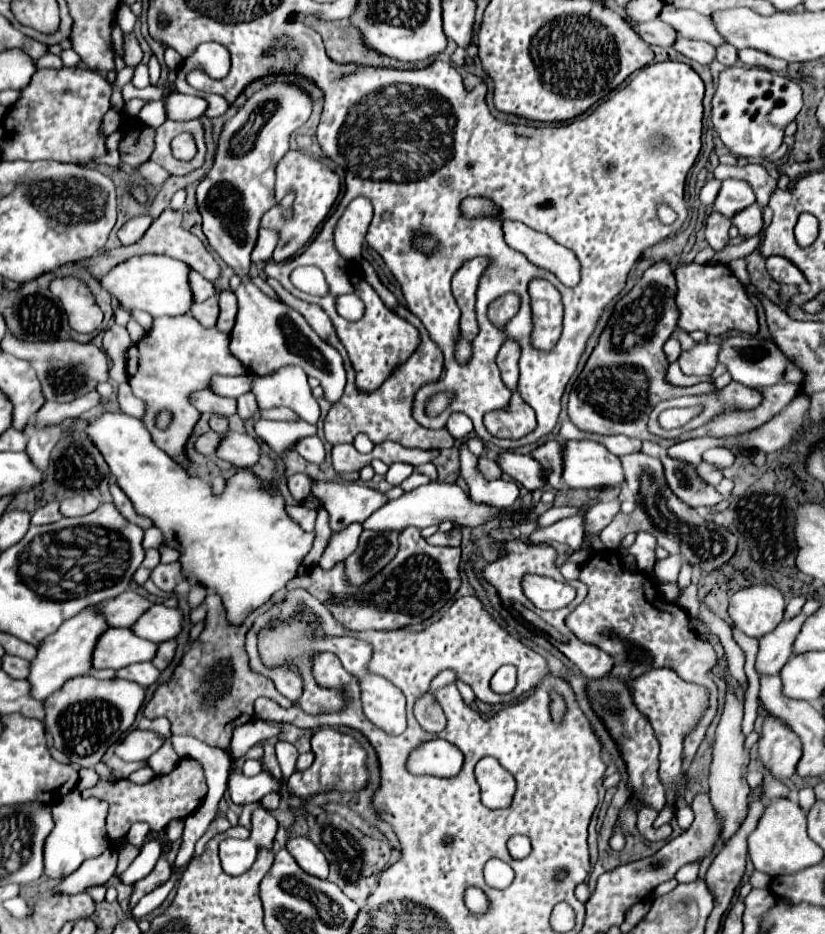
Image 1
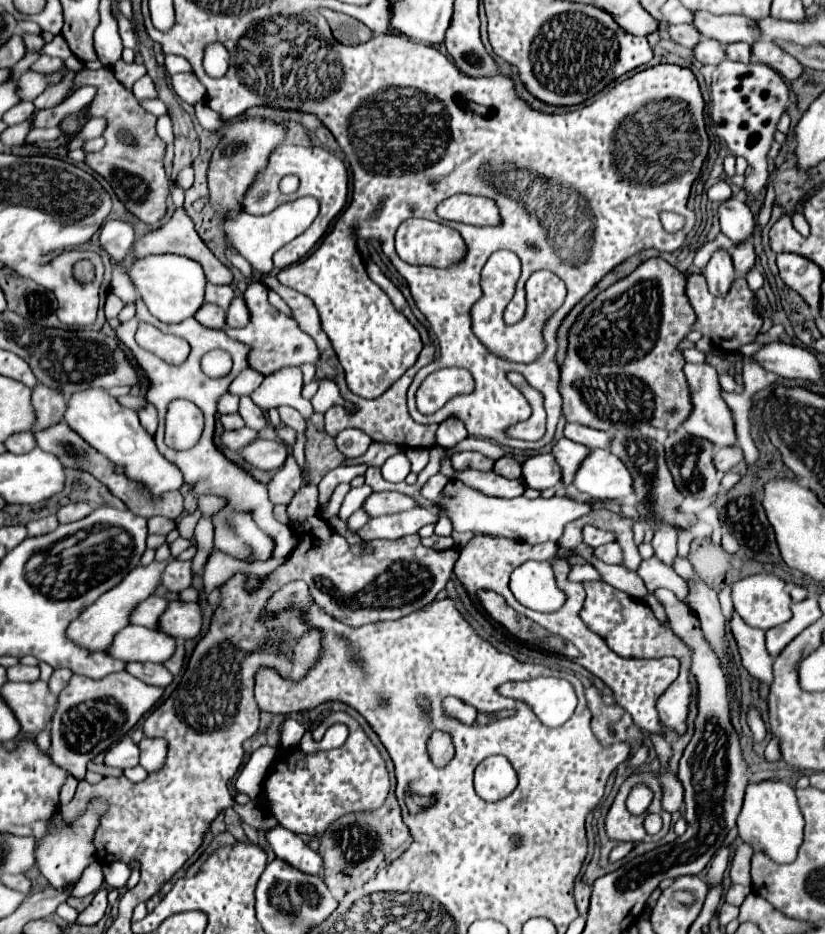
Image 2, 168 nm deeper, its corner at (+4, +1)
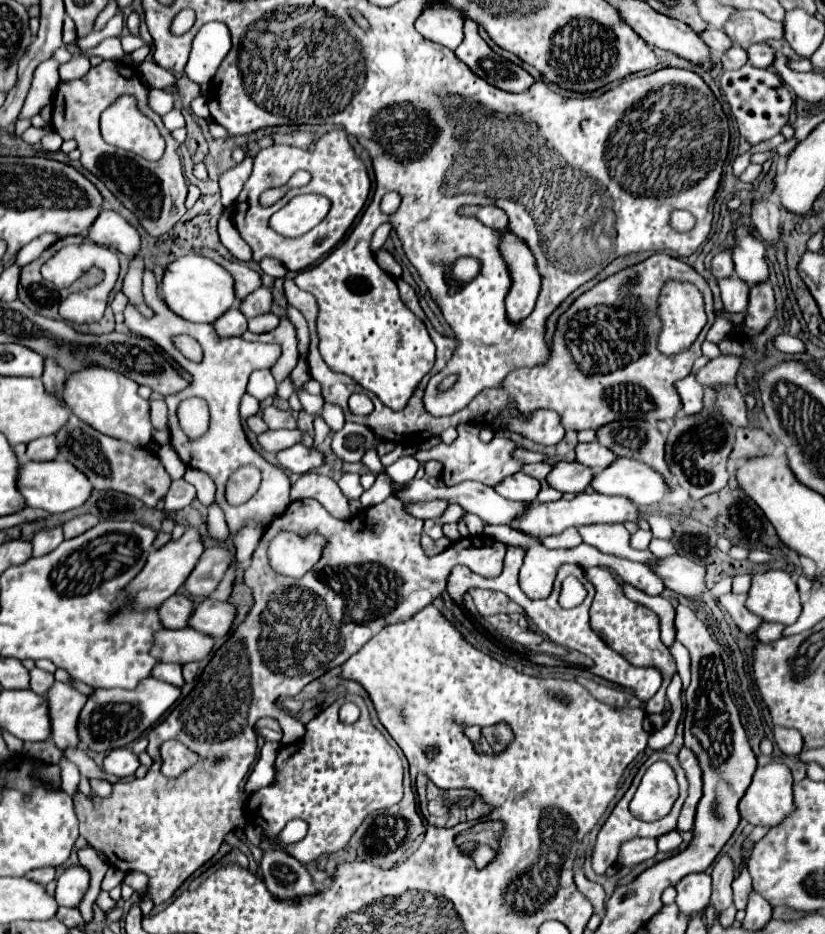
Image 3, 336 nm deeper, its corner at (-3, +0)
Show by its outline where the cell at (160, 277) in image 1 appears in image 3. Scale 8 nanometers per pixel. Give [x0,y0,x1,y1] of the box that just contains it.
[162,254,234,324]

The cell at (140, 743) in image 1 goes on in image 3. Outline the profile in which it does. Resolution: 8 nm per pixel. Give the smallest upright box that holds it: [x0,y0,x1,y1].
[102,748,140,778]

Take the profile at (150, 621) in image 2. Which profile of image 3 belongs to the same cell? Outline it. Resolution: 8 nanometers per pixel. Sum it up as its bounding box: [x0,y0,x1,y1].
[160,594,194,628]

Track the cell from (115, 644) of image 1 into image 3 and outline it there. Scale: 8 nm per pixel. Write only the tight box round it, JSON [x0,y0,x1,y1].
[152,626,214,662]

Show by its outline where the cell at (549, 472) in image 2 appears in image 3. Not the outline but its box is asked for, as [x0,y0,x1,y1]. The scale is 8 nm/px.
[548,462,594,494]

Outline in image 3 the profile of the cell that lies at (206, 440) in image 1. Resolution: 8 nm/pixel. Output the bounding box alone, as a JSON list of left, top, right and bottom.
[258,428,304,454]

